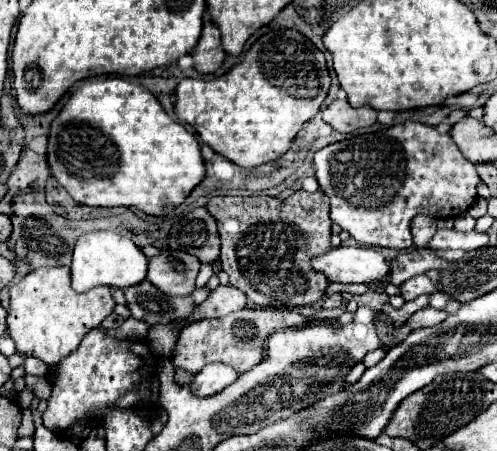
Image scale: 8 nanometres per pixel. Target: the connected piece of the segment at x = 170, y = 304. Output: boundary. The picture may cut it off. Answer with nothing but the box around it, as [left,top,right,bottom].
[124,280,196,326]

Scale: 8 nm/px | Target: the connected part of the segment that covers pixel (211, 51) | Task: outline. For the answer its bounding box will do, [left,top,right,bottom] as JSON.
[192,22,226,74]

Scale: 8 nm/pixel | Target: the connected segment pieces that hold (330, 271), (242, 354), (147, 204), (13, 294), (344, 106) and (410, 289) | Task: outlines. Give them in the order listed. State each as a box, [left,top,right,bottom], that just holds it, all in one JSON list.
[[312,248,390,284],[172,308,308,374],[48,77,206,216],[8,266,116,366],[322,98,378,134],[400,274,436,300]]

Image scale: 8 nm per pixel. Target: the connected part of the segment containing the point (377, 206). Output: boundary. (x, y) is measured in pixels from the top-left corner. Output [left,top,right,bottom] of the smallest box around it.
[314,122,480,250]

